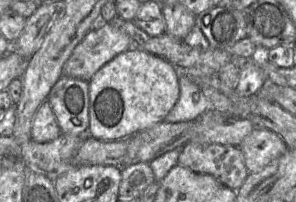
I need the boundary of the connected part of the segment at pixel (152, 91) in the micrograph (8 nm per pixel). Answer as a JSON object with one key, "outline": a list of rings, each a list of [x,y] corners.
{"outline":[[[138,47],[118,54],[89,81],[87,135],[101,141],[117,141],[163,122],[179,98],[180,75],[180,70],[169,61]]]}

